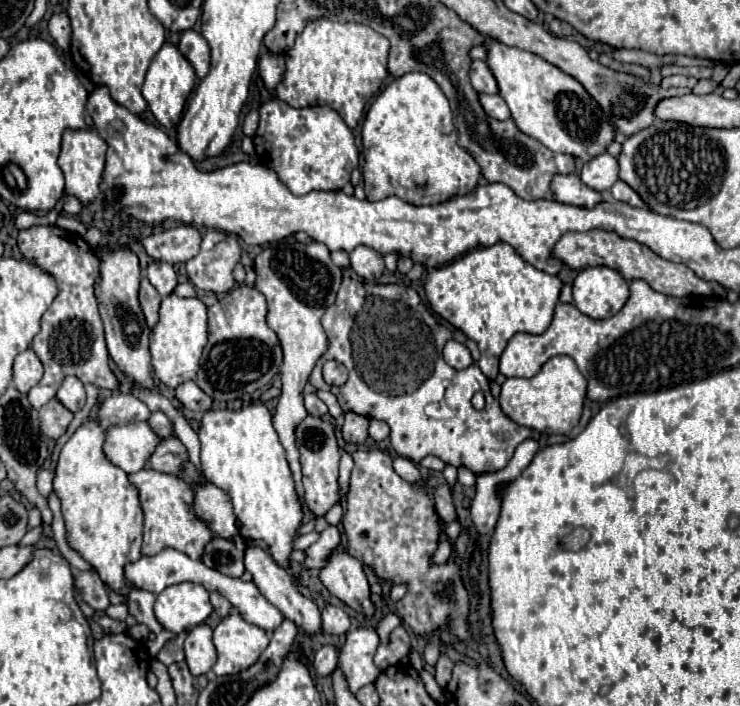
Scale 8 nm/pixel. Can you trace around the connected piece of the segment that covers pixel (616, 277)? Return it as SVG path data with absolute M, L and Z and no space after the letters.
M586 267L572 285L574 305L592 319L616 315L630 297L628 281L610 267Z

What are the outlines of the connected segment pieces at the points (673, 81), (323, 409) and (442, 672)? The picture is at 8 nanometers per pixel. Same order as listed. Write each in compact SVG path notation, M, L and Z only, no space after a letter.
M674 75L674 77L664 77L662 87L694 87L698 79L694 77L684 77L684 75Z
M316 393L304 395L304 403L306 403L306 411L308 411L310 415L314 415L314 417L324 417L324 415L328 415L326 403L324 403L322 399L318 399Z
M440 655L438 663L436 663L436 675L434 675L440 687L448 685L448 681L452 679L452 669L454 669L454 663L446 655Z

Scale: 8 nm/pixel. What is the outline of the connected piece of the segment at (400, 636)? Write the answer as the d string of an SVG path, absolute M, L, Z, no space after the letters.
M400 625L390 633L388 643L380 643L374 655L374 663L380 669L392 667L396 663L400 663L406 655L410 653L410 637L406 633L406 629Z

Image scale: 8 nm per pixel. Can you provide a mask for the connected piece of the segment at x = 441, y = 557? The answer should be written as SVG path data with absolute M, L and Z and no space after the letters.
M442 541L439 543L437 550L432 556L432 563L442 564L449 560L453 550L453 546L450 541Z

